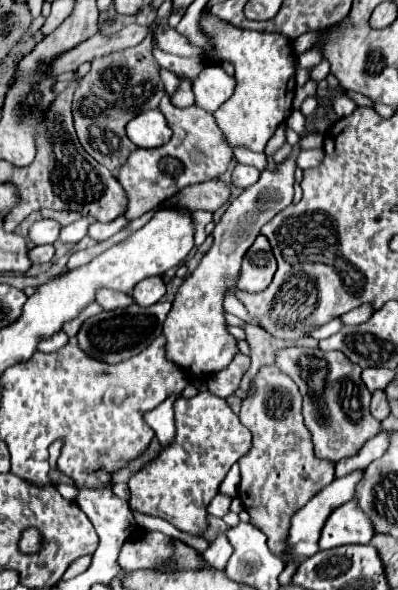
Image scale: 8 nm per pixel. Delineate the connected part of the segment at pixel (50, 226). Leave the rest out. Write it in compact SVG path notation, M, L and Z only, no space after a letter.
M41 219L37 221L31 229L29 229L29 239L35 245L43 245L43 243L55 243L59 239L59 231L61 225L53 219Z

